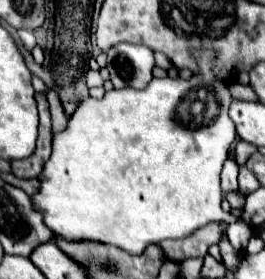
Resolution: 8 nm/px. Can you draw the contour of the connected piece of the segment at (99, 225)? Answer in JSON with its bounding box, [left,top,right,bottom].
[30,53,236,255]

